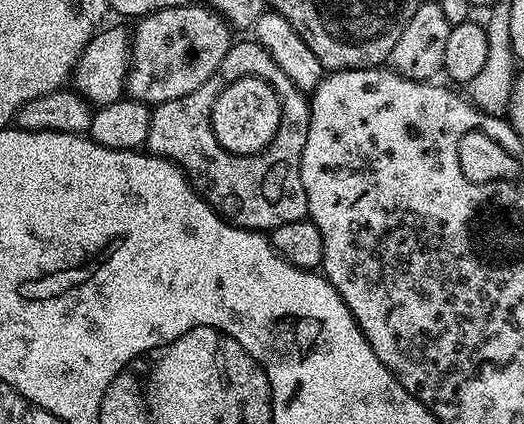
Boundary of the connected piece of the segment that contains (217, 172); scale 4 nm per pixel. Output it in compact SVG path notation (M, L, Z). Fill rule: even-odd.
M248 40L241 41L238 45L237 42L230 44L223 63L219 63L215 75L211 75L211 79L207 79L207 83L203 83L203 87L195 87L195 91L191 91L191 95L163 101L152 110L147 149L157 157L166 157L169 161L174 161L187 174L193 188L230 225L237 225L241 229L272 231L283 223L304 221L309 216L309 204L307 195L303 191L303 179L301 178L301 152L307 143L310 98L298 85L291 83L291 79L287 75L283 75L283 71L279 71L279 63L275 63L275 59L271 59L271 55L262 45L258 45L256 40ZM240 77L258 77L265 80L277 92L278 101L281 104L281 122L269 145L260 153L245 156L225 150L217 141L212 127L212 105L215 103L216 97L220 95L225 86Z

